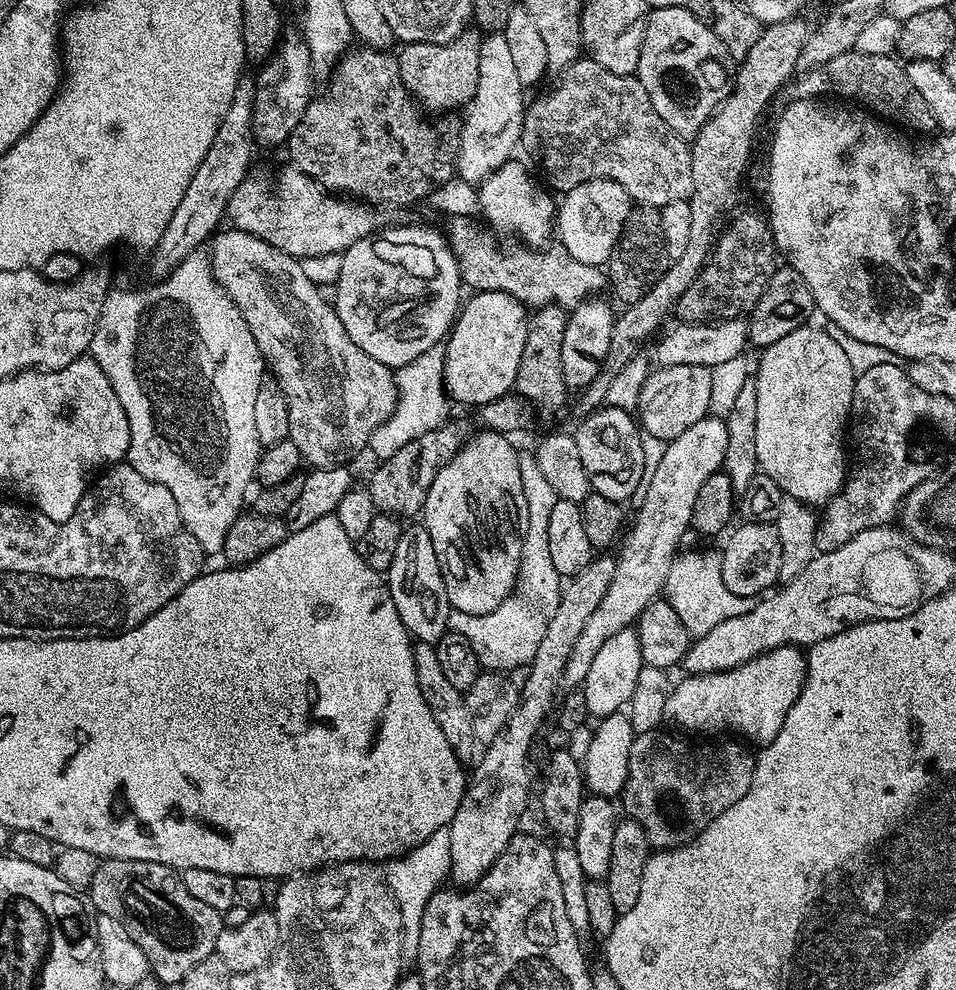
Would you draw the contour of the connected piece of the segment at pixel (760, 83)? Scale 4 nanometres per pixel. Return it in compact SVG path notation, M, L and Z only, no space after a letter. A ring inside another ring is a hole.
M804 18L767 25L761 31L758 42L754 42L754 46L746 54L746 58L739 61L737 68L740 69L734 72L730 91L721 101L715 115L704 124L697 136L691 137L690 171L694 173L694 190L687 200L690 206L690 238L686 242L686 250L665 267L658 282L649 286L646 294L638 298L638 302L627 305L623 309L624 313L621 316L619 313L613 319L610 350L606 350L606 358L602 362L598 378L594 378L588 388L579 389L577 395L580 397L576 400L576 408L581 417L589 416L596 409L605 407L606 389L609 388L611 380L626 367L630 358L641 355L643 348L640 347L647 342L648 335L663 322L667 314L669 316L676 300L686 294L694 278L698 278L698 274L703 270L704 263L710 259L718 239L717 233L712 233L712 228L719 224L720 219L722 222L729 215L728 206L736 198L736 191L740 188L748 158L752 154L756 123L763 118L764 111L771 106L772 99L780 92L780 87L793 79L792 72L797 71L798 54L802 52L809 31L810 24L807 24Z

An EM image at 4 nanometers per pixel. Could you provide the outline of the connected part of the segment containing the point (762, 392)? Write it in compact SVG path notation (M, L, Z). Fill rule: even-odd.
M812 327L794 330L759 353L760 365L754 368L758 396L756 462L759 471L778 482L784 496L793 496L809 506L823 506L840 491L846 479L844 440L846 444L858 372L852 369L847 350L830 333Z

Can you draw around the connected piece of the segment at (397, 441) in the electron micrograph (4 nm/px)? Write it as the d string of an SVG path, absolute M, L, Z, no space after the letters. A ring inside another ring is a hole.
M443 343L434 345L426 354L414 358L406 366L395 369L396 389L400 397L396 399L394 414L378 430L374 430L370 441L370 452L376 455L377 461L393 456L406 442L414 442L426 430L434 430L449 419L448 404L450 397L444 386L444 347Z

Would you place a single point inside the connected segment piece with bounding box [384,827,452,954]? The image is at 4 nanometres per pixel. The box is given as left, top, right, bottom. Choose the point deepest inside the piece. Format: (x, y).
(413, 877)

